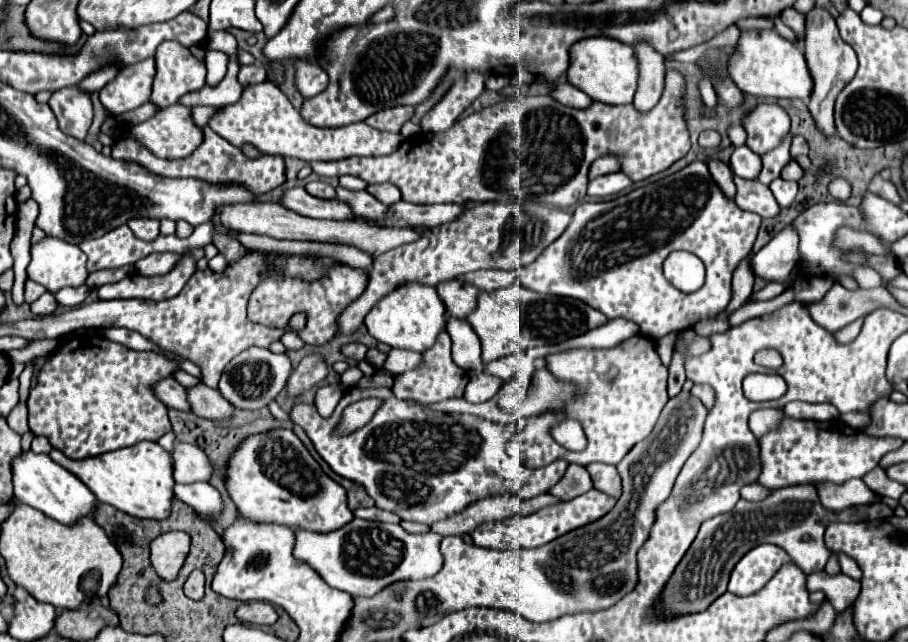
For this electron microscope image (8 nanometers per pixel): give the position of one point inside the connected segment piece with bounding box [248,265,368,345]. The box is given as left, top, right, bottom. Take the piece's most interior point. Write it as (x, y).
(275, 300)

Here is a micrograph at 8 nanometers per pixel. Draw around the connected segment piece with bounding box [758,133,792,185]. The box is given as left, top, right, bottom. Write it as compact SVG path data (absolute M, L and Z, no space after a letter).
M788 133L782 141L782 145L778 145L778 149L772 149L770 153L764 153L762 157L762 173L758 177L760 183L770 185L770 181L774 181L776 177L780 177L782 167L790 161L790 141L792 141L792 133Z

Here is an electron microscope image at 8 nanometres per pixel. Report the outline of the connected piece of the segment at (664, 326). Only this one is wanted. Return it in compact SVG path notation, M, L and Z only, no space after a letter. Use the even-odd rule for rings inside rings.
M696 161L674 175L634 189L614 201L580 203L574 211L572 223L566 227L566 233L546 247L534 263L524 267L522 285L538 293L582 299L608 319L622 317L634 321L644 335L658 341L672 331L692 329L704 317L716 317L716 313L726 309L732 297L732 273L738 263L750 255L758 227L760 217L742 211L734 201L726 199L710 177L706 163ZM672 251L690 251L706 265L706 283L698 291L682 293L666 281L662 263Z

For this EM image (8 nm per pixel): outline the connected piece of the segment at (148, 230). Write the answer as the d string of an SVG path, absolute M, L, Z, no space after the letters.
M130 219L128 227L134 231L138 239L156 239L158 237L158 221L154 219Z

